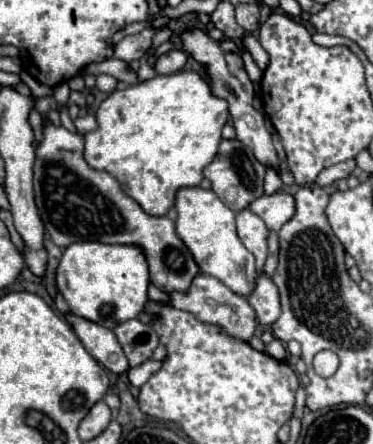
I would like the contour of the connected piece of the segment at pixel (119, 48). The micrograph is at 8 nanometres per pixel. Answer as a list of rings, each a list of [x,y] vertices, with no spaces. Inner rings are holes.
[[[144,28],[140,34],[134,34],[134,36],[126,36],[124,40],[120,40],[114,48],[114,56],[120,58],[120,60],[126,60],[126,62],[132,62],[132,60],[140,60],[148,48],[152,46],[152,38],[154,38],[156,30],[154,28]]]

